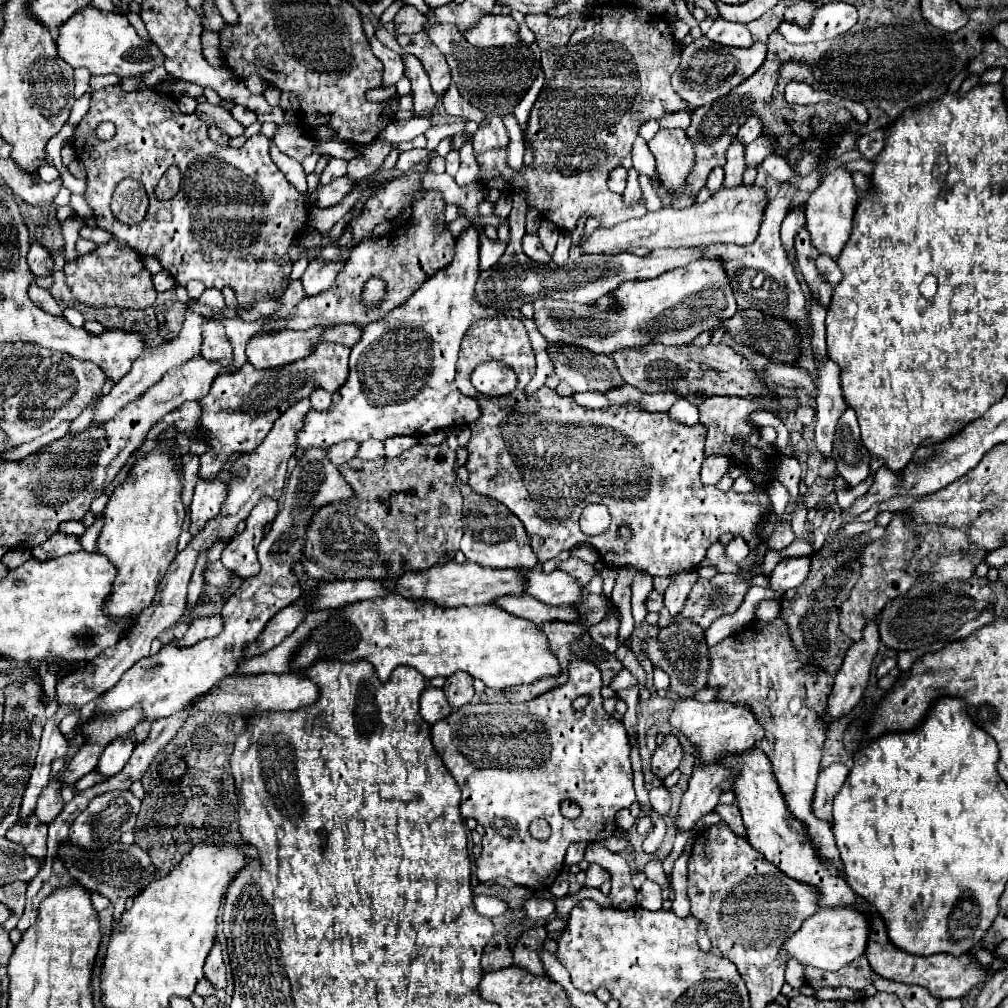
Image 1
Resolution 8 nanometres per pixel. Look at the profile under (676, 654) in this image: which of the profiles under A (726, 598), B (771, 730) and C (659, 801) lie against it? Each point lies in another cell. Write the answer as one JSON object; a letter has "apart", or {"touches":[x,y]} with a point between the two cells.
{"A":{"touches":[692,620]},"B":{"touches":[708,666]},"C":"apart"}

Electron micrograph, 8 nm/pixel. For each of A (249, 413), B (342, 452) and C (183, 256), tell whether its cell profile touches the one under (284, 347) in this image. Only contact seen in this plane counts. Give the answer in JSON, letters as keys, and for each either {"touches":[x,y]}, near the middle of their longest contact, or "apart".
{"A":{"touches":[284,365]},"B":"apart","C":"apart"}

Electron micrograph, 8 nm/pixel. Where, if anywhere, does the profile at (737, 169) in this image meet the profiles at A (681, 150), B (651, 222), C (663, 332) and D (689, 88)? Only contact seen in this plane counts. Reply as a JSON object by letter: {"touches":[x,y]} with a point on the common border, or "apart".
{"A":"apart","B":{"touches":[732,187]},"C":"apart","D":"apart"}

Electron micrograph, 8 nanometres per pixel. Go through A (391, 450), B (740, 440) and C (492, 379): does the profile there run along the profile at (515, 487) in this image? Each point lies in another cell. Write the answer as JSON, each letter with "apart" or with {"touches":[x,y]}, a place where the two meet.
{"A":"apart","B":{"touches":[706,436]},"C":{"touches":[490,396]}}

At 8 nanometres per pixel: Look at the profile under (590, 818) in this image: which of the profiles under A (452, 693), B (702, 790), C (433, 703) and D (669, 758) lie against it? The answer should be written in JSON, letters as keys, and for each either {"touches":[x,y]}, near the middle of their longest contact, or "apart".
{"A":{"touches":[461,706]},"B":"apart","C":{"touches":[441,718]},"D":"apart"}

